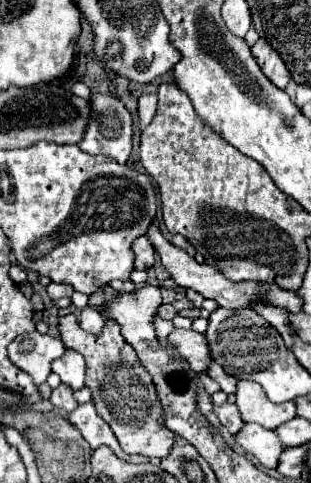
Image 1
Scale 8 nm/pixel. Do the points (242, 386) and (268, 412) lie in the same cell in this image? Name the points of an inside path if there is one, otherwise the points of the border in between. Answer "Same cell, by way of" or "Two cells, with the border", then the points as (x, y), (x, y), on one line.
Same cell, by way of (257, 402)

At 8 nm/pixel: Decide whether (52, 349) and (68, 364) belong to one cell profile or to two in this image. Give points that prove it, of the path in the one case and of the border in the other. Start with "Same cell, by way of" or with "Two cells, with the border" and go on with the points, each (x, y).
Two cells, with the border (52, 372), (51, 365), (57, 359), (60, 359), (65, 354), (66, 350)

